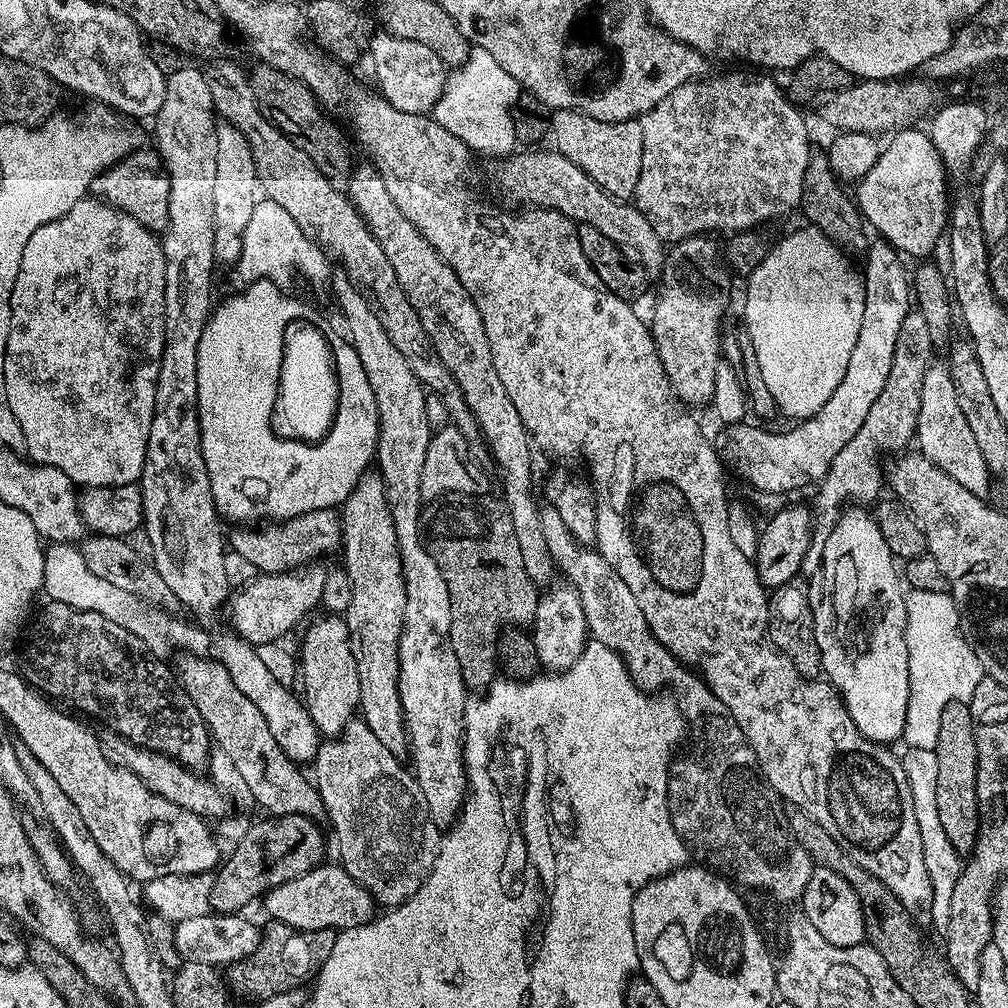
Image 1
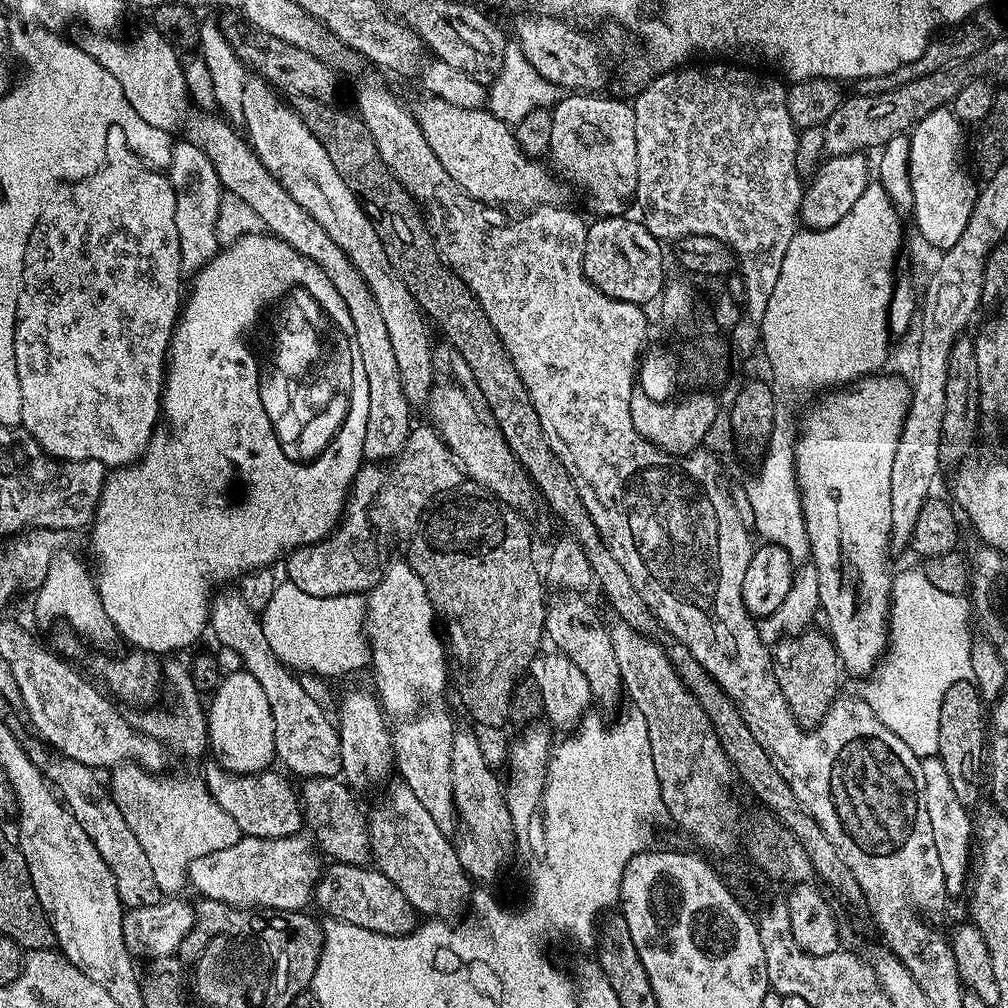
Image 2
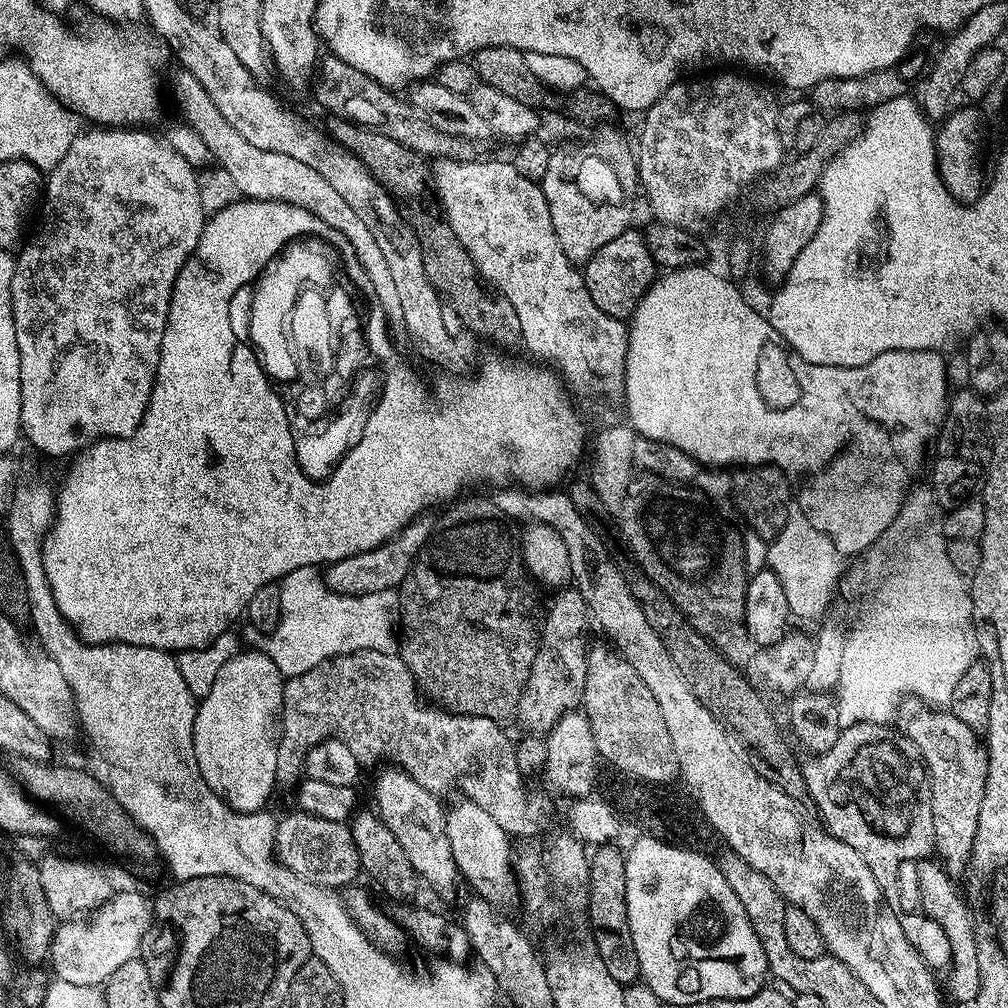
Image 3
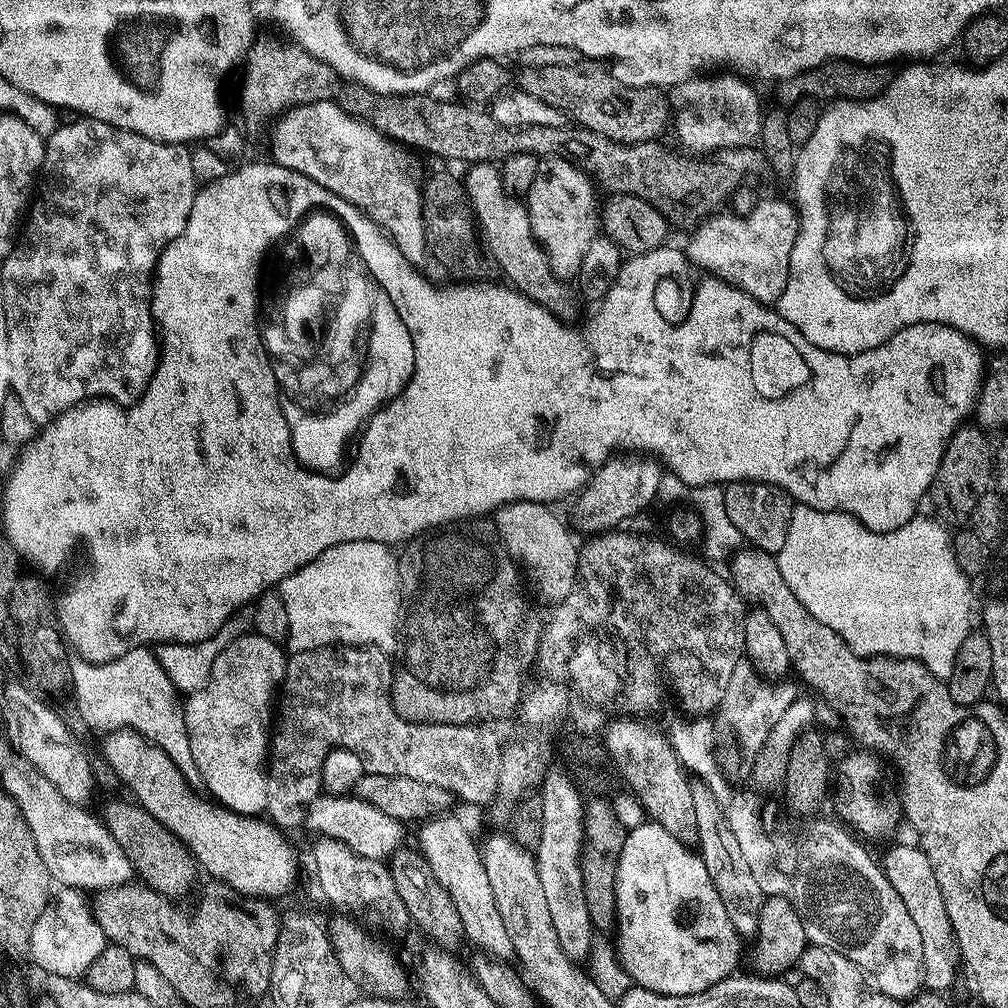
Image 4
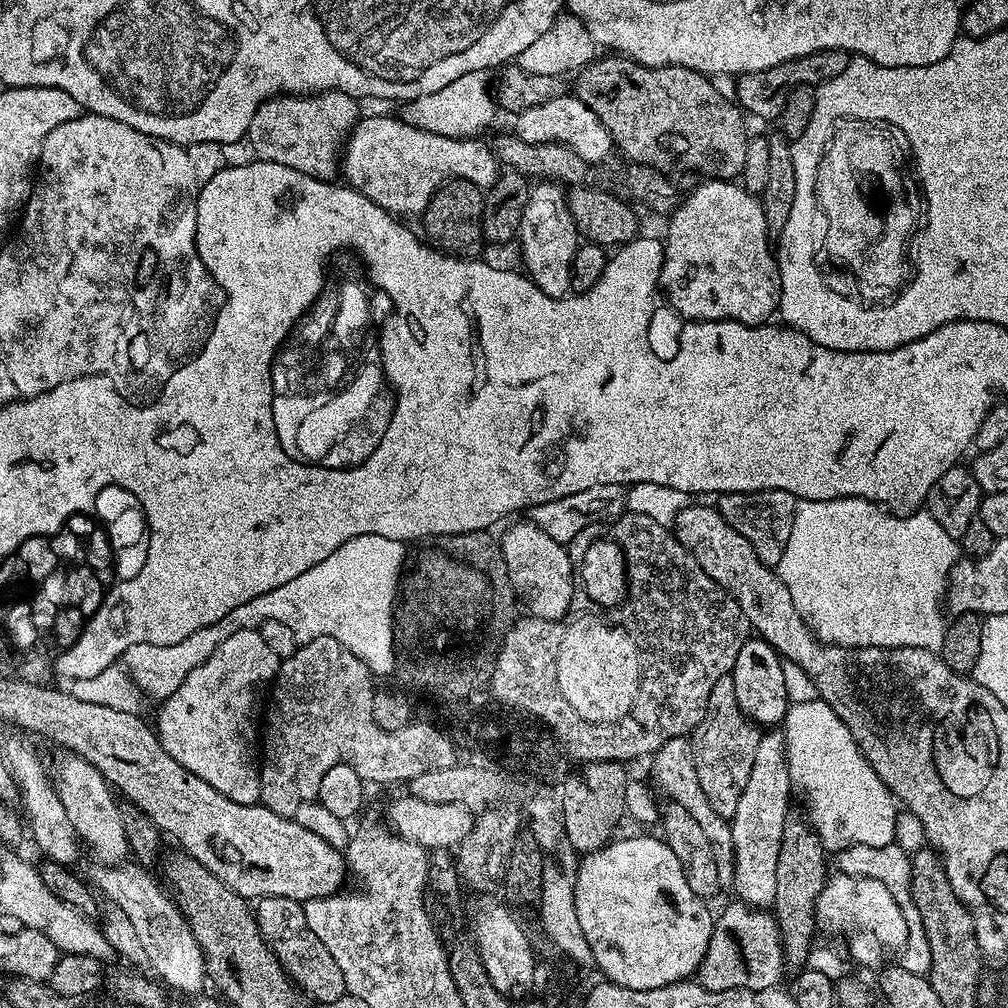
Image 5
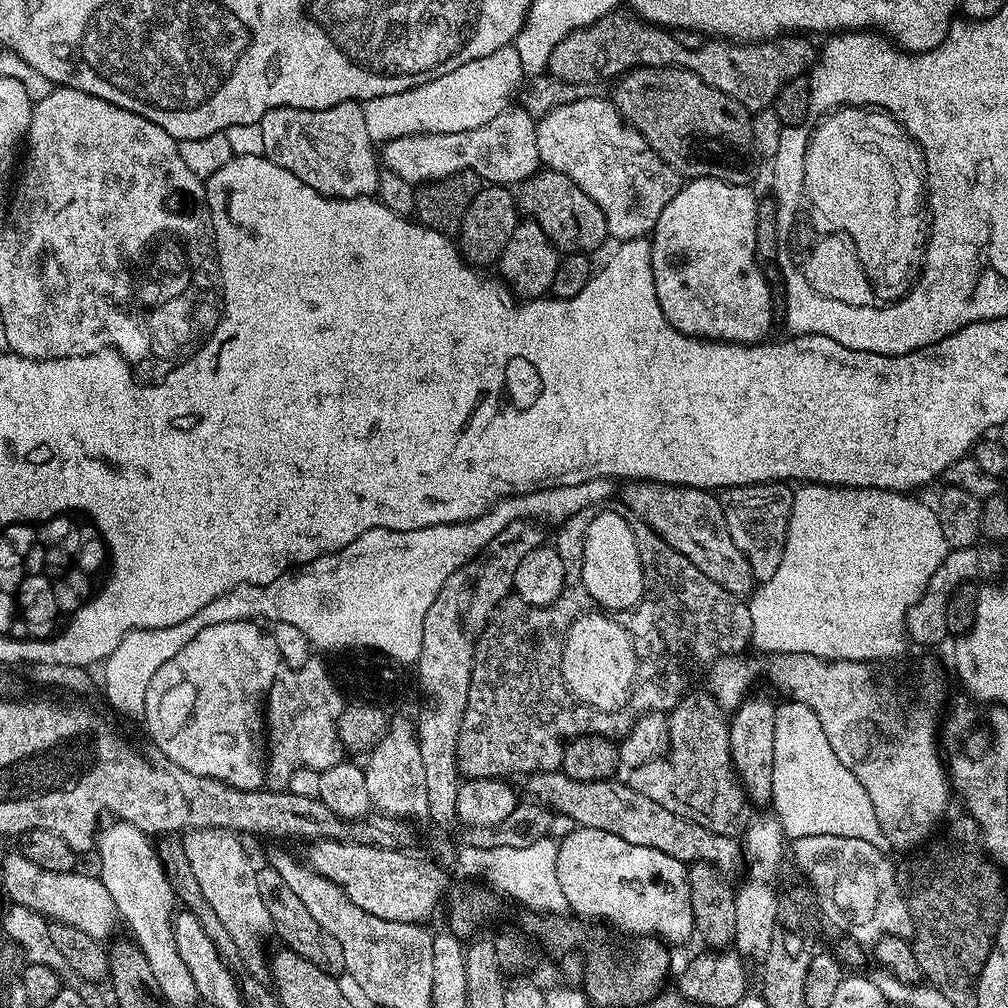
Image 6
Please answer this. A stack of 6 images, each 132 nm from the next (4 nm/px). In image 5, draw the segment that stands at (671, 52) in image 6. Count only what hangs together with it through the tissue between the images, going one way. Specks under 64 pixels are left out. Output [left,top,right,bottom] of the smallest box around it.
[734,48,849,121]

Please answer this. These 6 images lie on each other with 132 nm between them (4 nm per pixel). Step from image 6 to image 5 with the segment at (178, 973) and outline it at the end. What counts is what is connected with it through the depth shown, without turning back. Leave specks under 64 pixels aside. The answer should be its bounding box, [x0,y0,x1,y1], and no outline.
[54,750,129,866]

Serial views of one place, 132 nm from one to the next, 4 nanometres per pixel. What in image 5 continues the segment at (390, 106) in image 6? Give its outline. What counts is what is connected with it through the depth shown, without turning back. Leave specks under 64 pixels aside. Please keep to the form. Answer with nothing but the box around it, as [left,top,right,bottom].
[402,72,498,138]

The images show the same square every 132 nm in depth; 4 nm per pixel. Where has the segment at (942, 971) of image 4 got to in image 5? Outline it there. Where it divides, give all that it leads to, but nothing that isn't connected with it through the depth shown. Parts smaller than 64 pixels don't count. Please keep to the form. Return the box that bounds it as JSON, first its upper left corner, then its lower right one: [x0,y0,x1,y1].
[834,842,930,977]

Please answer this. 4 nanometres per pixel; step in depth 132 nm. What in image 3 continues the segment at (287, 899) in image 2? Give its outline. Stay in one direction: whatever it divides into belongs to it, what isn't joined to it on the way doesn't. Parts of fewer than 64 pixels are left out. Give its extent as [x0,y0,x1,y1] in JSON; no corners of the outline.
[274,810,362,890]

